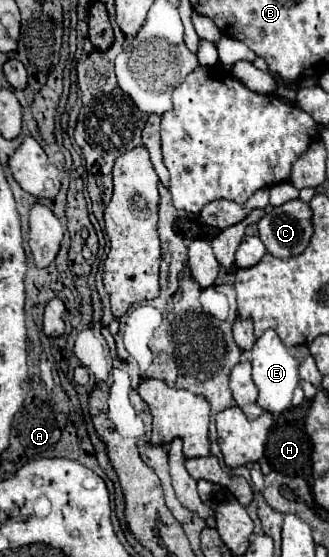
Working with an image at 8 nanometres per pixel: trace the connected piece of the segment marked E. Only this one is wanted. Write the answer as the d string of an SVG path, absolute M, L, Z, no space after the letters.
M268 329L252 347L252 379L260 391L258 395L258 407L270 413L282 413L292 405L292 391L300 383L298 377L298 361L290 355L290 351L284 347L284 343L278 339L278 335Z

